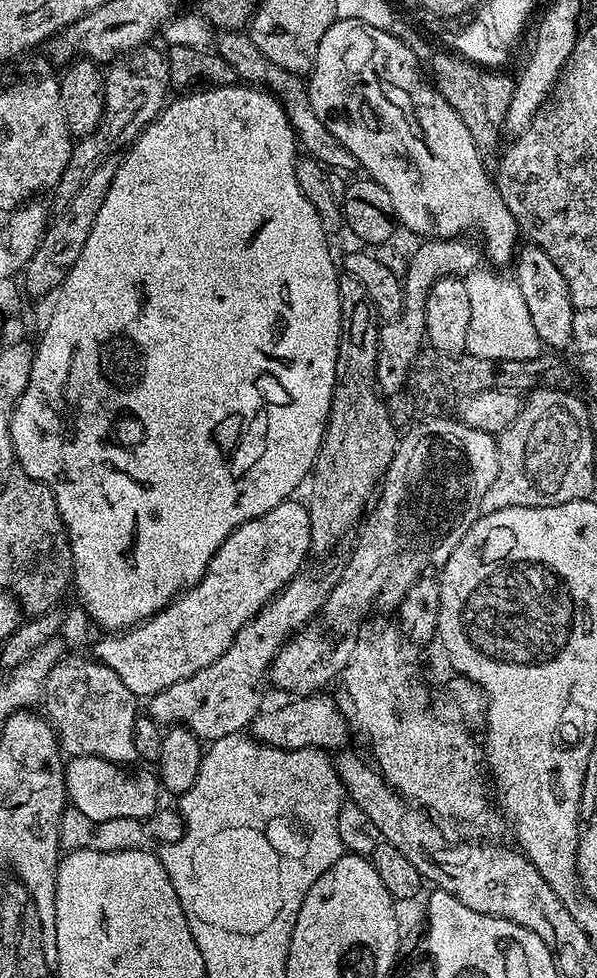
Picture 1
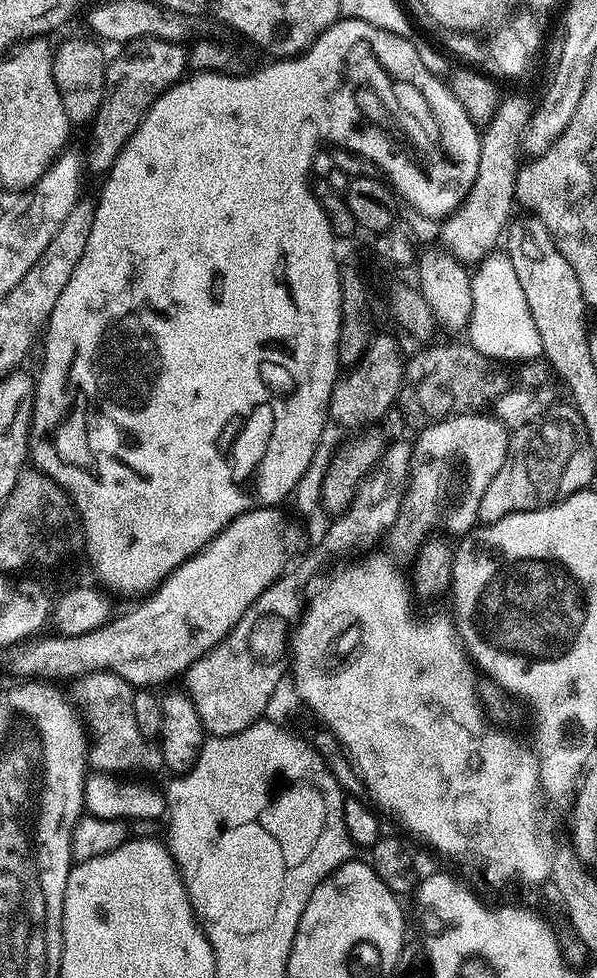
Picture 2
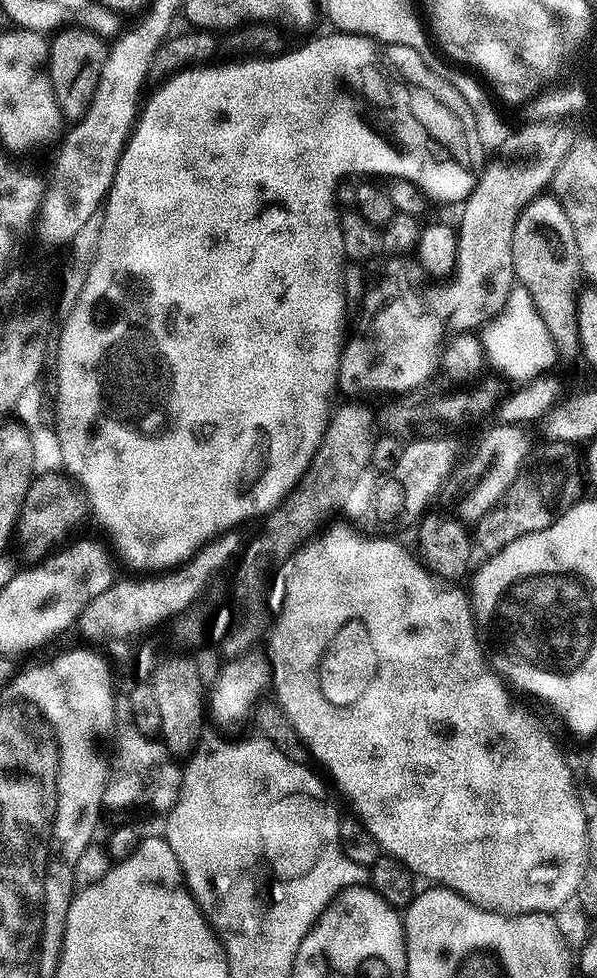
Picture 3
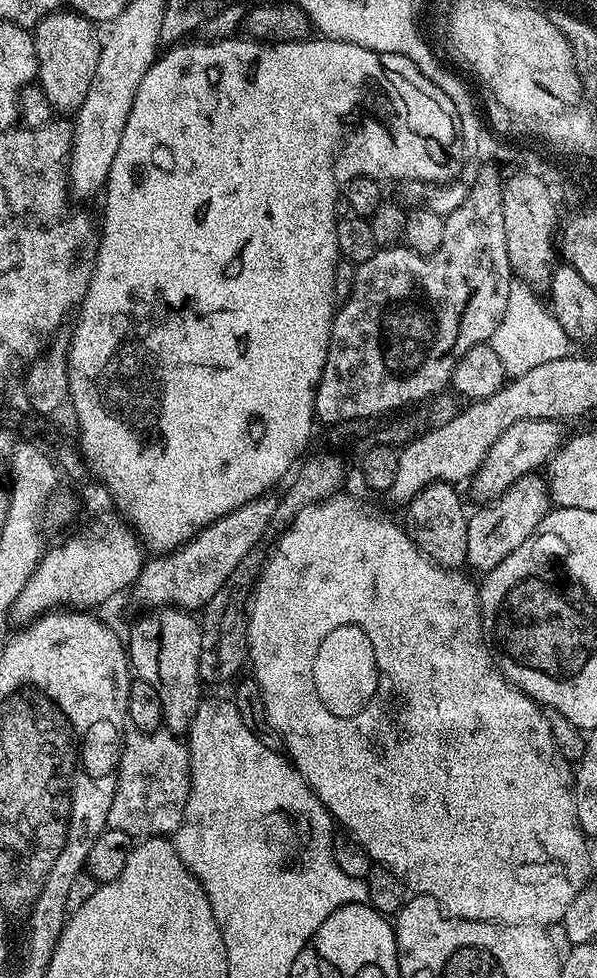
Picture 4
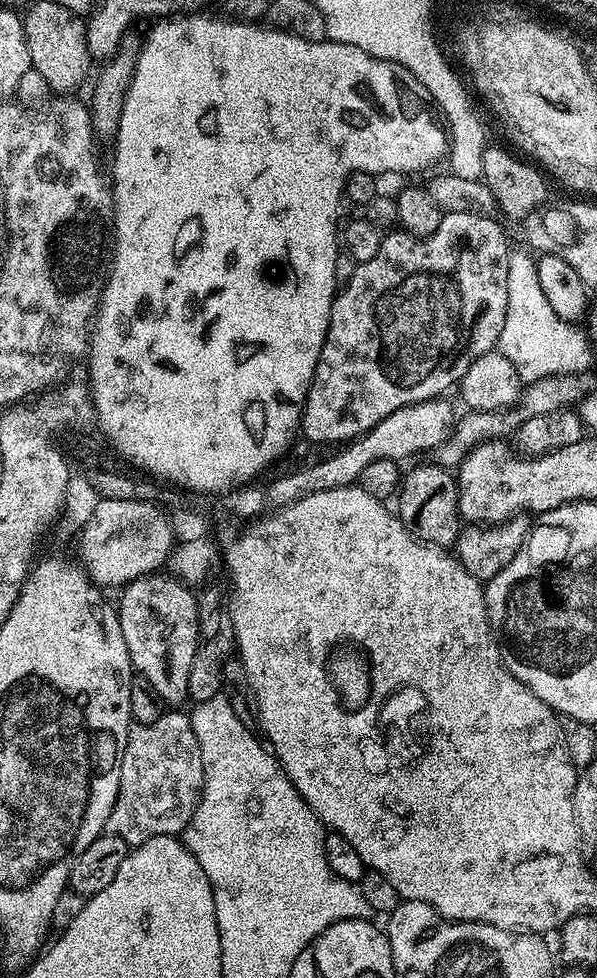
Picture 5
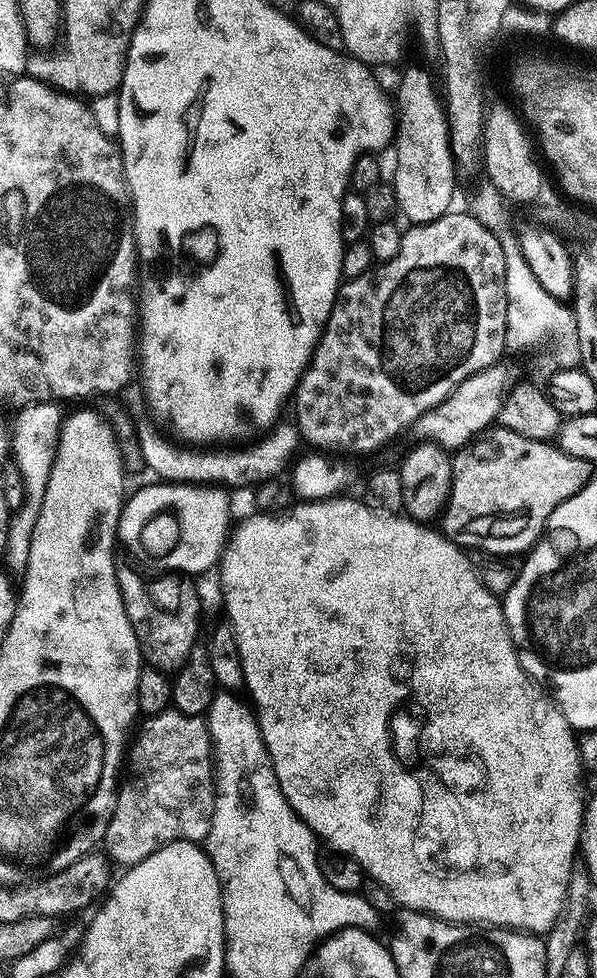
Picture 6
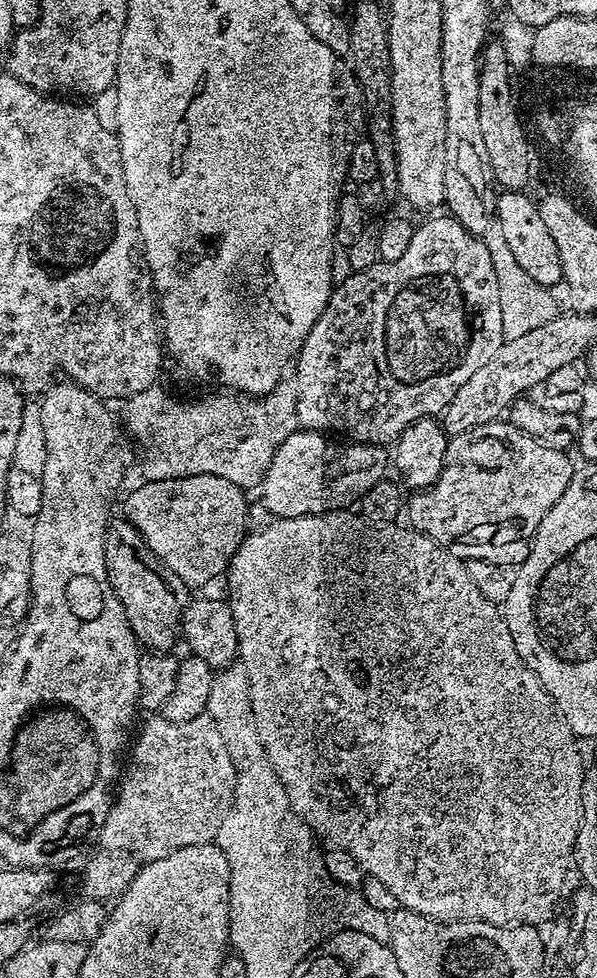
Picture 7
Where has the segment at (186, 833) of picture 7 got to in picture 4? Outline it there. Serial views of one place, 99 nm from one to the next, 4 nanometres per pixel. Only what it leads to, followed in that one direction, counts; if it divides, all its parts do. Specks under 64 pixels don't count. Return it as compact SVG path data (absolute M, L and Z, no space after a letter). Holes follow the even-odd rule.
M157 730L147 734L132 734L129 740L127 737L115 775L116 789L114 790L114 798L110 802L112 822L108 828L114 831L124 831L133 838L164 838L175 833L184 821L188 791L192 785L193 759L194 756L189 745L179 735L167 730Z

